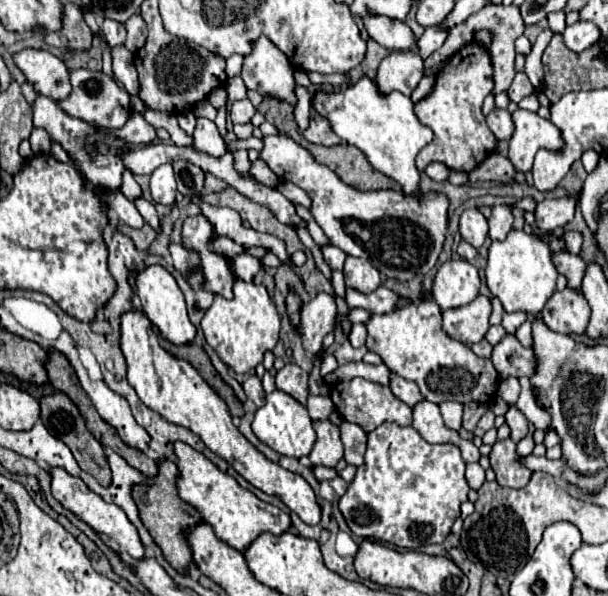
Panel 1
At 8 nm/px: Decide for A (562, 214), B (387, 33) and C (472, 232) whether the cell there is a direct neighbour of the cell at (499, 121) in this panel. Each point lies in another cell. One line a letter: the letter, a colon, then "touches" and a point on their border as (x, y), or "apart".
A: apart
B: apart
C: apart

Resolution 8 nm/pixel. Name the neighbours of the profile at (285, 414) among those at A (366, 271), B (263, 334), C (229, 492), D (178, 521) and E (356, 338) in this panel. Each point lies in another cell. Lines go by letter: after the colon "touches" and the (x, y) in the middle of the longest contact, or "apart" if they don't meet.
A: apart
B: apart
C: apart
D: apart
E: apart

